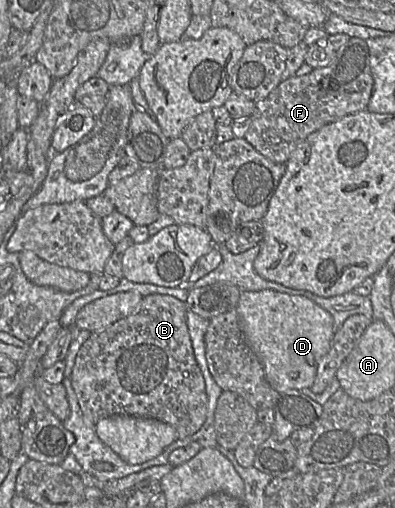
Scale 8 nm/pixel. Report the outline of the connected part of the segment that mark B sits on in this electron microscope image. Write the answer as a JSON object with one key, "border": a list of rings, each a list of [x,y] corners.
{"border":[[[151,294],[143,297],[139,306],[130,315],[120,319],[103,330],[91,334],[89,339],[79,349],[70,375],[71,385],[76,394],[78,404],[81,408],[84,418],[94,425],[101,418],[112,415],[129,415],[144,418],[155,418],[174,427],[179,439],[184,439],[188,436],[191,436],[201,428],[207,417],[208,397],[206,393],[204,377],[195,359],[194,350],[187,327],[187,310],[188,308],[186,303],[173,296],[164,294]]]}

